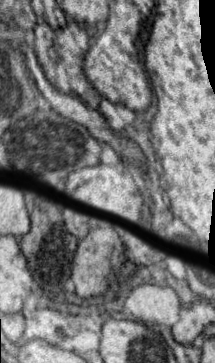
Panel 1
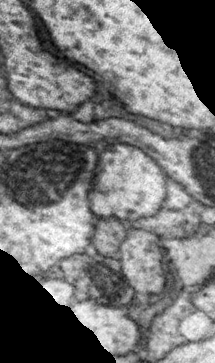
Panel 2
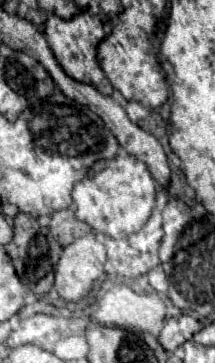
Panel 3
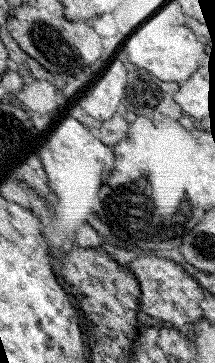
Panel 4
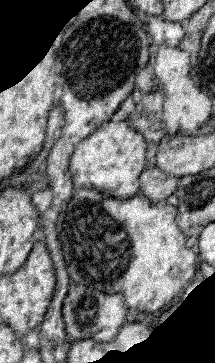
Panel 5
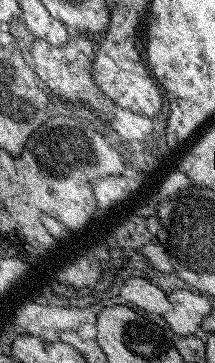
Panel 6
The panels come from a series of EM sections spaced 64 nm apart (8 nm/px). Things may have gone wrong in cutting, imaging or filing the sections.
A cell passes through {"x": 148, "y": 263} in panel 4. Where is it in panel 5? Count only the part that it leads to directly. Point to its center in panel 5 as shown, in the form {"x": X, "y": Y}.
{"x": 22, "y": 296}

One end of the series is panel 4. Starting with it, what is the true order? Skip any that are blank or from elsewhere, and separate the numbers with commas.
4, 5, 2, 3, 1, 6

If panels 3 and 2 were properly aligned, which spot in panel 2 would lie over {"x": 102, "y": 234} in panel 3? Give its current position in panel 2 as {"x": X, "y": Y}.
{"x": 140, "y": 223}

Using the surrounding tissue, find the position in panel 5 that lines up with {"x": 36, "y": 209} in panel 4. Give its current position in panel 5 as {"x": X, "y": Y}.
{"x": 47, "y": 144}

